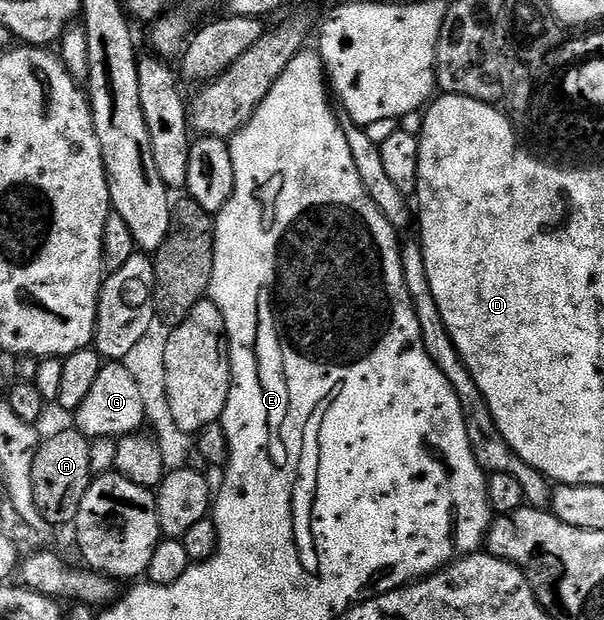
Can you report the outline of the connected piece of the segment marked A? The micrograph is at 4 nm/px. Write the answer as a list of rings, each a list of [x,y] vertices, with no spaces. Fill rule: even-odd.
[[[75,428],[60,430],[52,439],[41,441],[33,464],[34,504],[49,527],[75,523],[78,508],[92,482],[92,450],[85,437]]]

